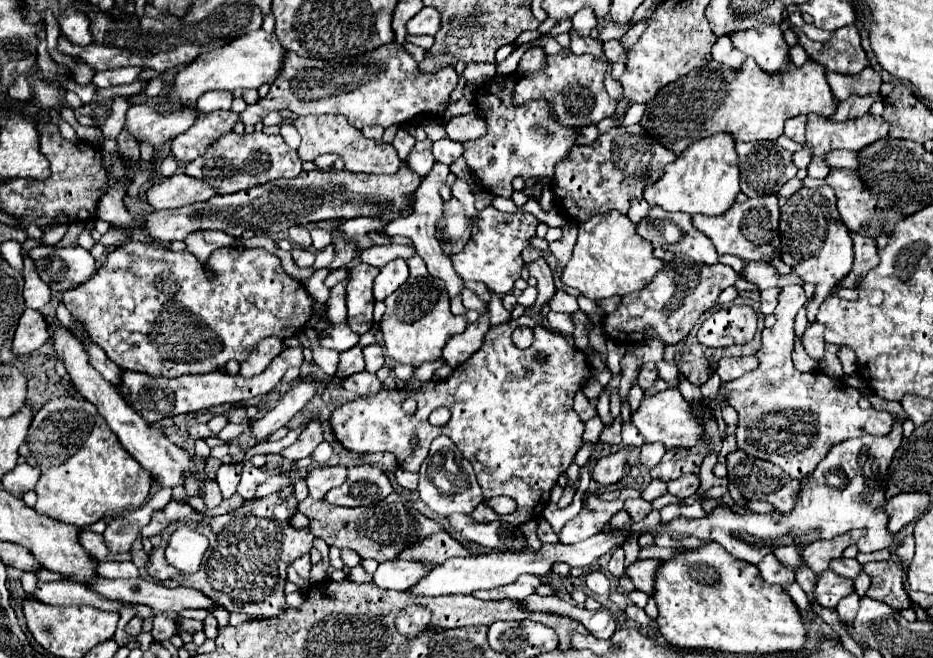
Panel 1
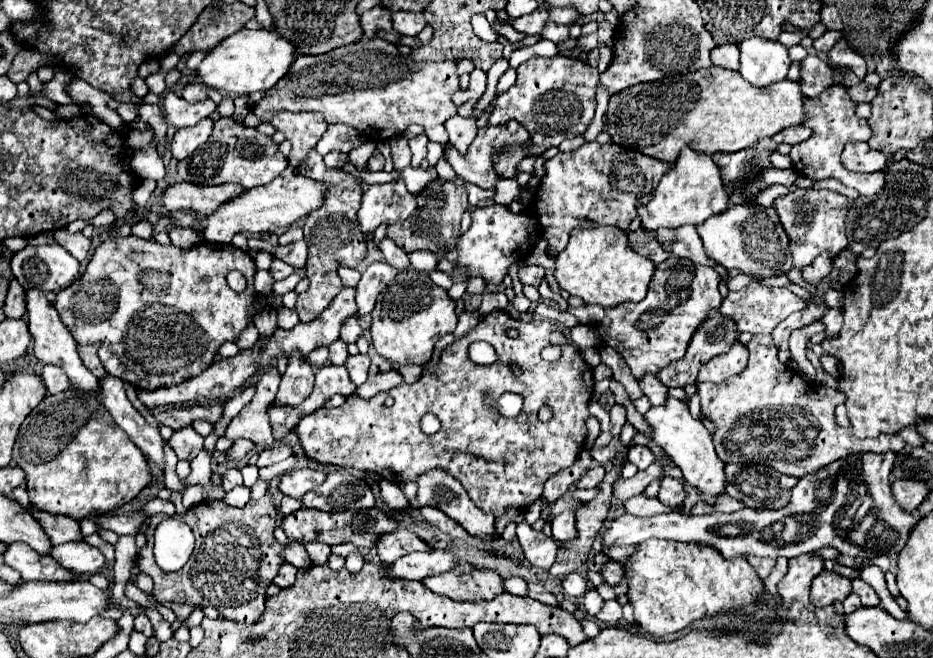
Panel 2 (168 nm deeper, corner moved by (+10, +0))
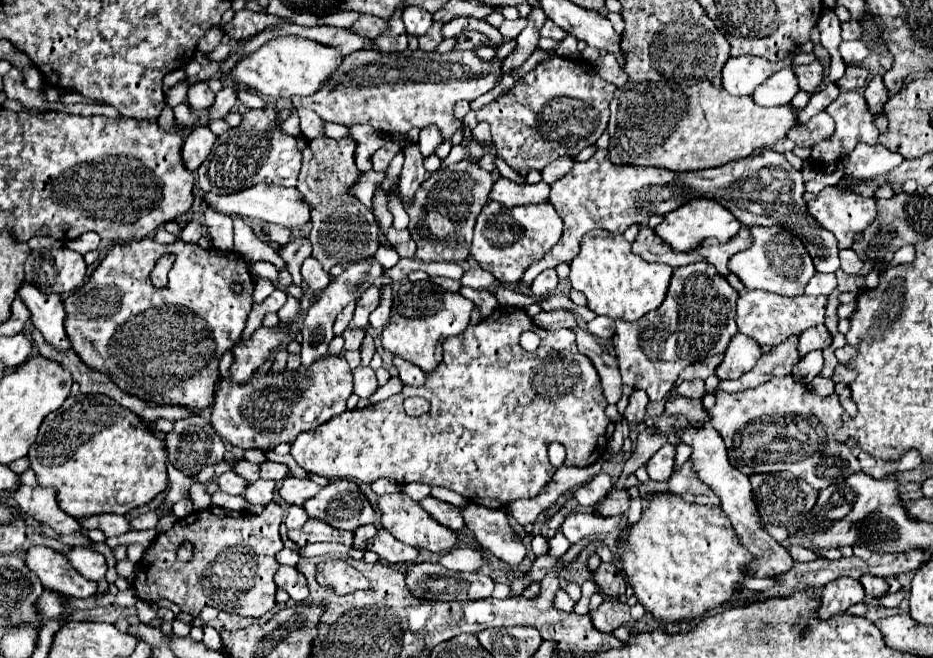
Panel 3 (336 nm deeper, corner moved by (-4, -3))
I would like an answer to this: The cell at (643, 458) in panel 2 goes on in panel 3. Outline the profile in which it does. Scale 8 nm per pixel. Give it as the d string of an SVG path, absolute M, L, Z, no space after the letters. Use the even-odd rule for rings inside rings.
M665 443L647 463L647 471L649 477L653 481L667 481L671 477L671 469L673 469L673 459L675 459L675 449L673 445Z

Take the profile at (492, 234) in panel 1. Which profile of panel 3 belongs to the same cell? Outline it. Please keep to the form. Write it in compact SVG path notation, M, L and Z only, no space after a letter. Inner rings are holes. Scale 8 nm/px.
M491 201L479 213L475 237L471 243L471 255L485 271L493 273L499 281L513 287L521 281L523 271L531 263L539 261L559 241L559 235L561 219L549 201L543 201L539 205L519 205L513 209Z

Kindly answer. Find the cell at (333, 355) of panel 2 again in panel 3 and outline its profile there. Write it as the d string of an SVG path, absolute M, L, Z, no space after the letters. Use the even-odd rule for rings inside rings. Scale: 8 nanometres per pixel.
M345 331L343 337L345 337L345 351L359 351L365 331Z

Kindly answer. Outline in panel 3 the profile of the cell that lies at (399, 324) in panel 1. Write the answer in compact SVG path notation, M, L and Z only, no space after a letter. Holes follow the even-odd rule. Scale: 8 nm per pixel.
M407 281L395 291L391 317L381 333L383 349L415 363L425 373L429 373L443 359L443 349L441 349L443 341L467 329L473 307L475 305L469 299L465 299L461 293L443 291L439 285L431 281Z

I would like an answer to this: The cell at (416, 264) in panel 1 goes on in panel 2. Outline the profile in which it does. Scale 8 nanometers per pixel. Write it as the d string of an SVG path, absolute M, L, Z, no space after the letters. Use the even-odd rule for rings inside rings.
M383 238L379 244L377 244L377 248L383 252L383 256L385 256L385 260L393 266L393 268L397 268L397 270L407 270L411 264L409 264L409 258L407 258L407 254L391 240L391 238Z

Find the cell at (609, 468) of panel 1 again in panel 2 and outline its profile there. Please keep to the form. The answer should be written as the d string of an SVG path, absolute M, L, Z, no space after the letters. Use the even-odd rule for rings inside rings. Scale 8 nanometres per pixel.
M603 466L589 468L589 470L579 478L579 482L577 482L575 486L581 488L581 490L585 490L585 488L595 488L595 486L603 480L603 476L605 476L605 468L603 468Z

